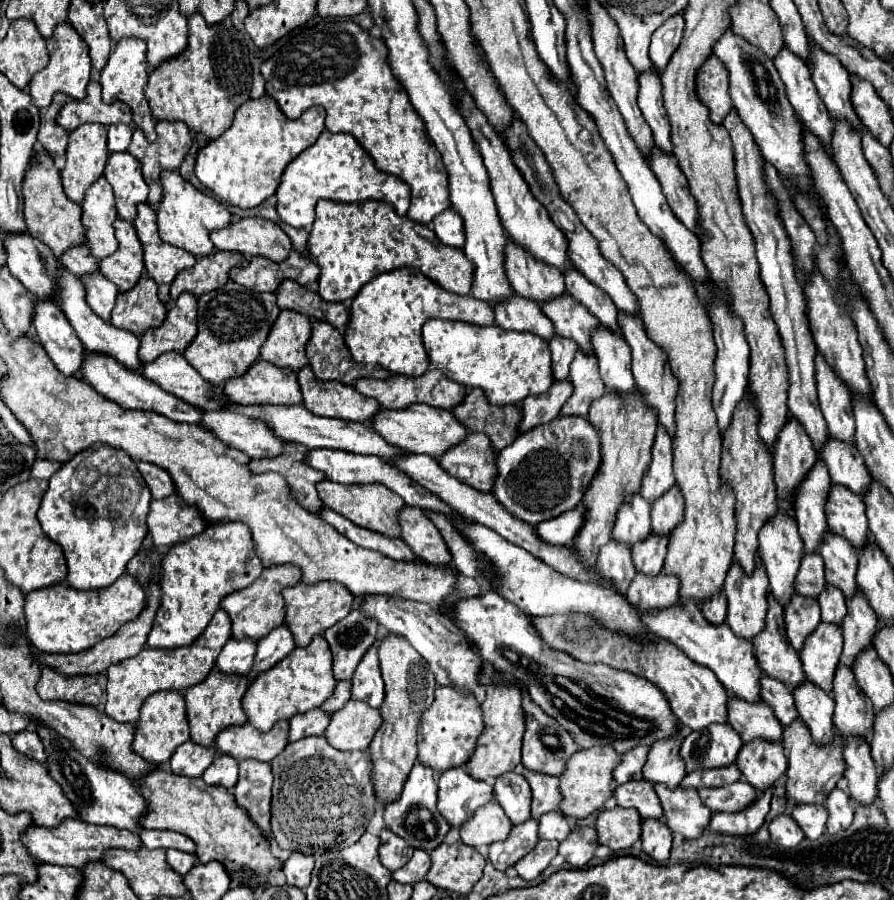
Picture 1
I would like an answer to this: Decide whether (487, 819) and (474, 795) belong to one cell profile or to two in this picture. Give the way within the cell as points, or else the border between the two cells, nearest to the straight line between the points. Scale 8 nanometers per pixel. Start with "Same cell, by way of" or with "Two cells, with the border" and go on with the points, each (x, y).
Two cells, with the border (460, 828), (468, 820), (473, 819), (477, 811), (481, 810), (483, 807), (486, 807), (486, 804), (493, 803), (493, 801), (495, 801)

